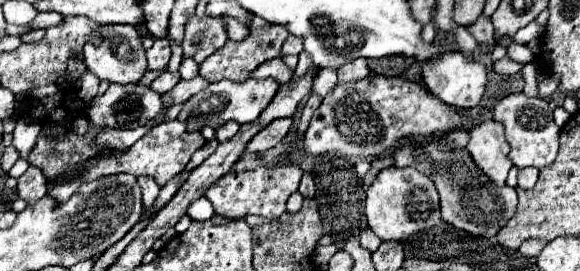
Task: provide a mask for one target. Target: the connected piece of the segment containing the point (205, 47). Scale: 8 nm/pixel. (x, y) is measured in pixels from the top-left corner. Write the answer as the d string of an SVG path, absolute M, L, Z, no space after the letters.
M191 17L185 27L183 39L183 57L193 57L197 63L203 63L213 51L221 49L227 41L225 21L221 17Z

